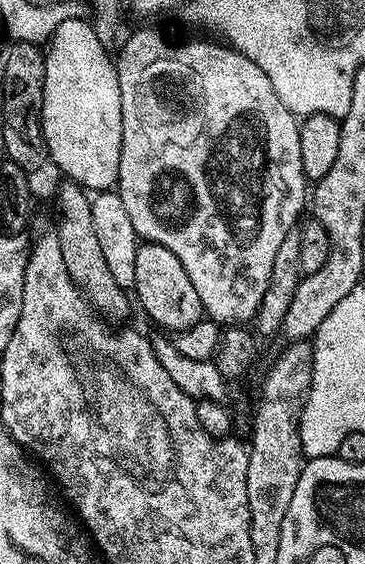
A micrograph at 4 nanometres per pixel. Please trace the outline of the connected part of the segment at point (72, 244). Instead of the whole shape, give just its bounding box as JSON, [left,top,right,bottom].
[56,180,130,320]

